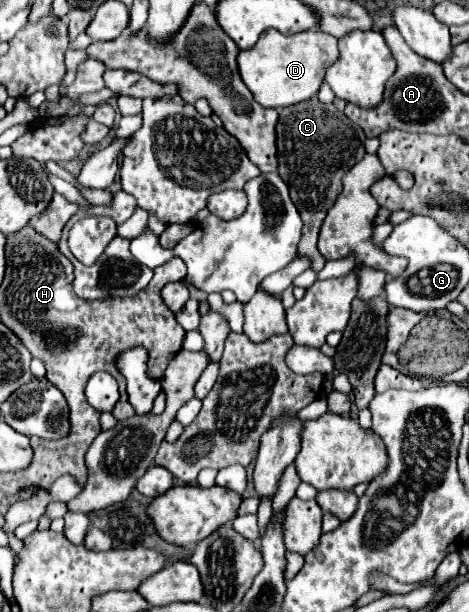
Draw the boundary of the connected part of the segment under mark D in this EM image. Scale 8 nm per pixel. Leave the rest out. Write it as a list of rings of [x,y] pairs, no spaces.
[[[276,29],[264,31],[252,49],[240,51],[238,67],[246,87],[262,107],[288,107],[310,99],[324,83],[326,69],[336,63],[338,41],[324,31],[304,31],[296,35],[280,35]]]

